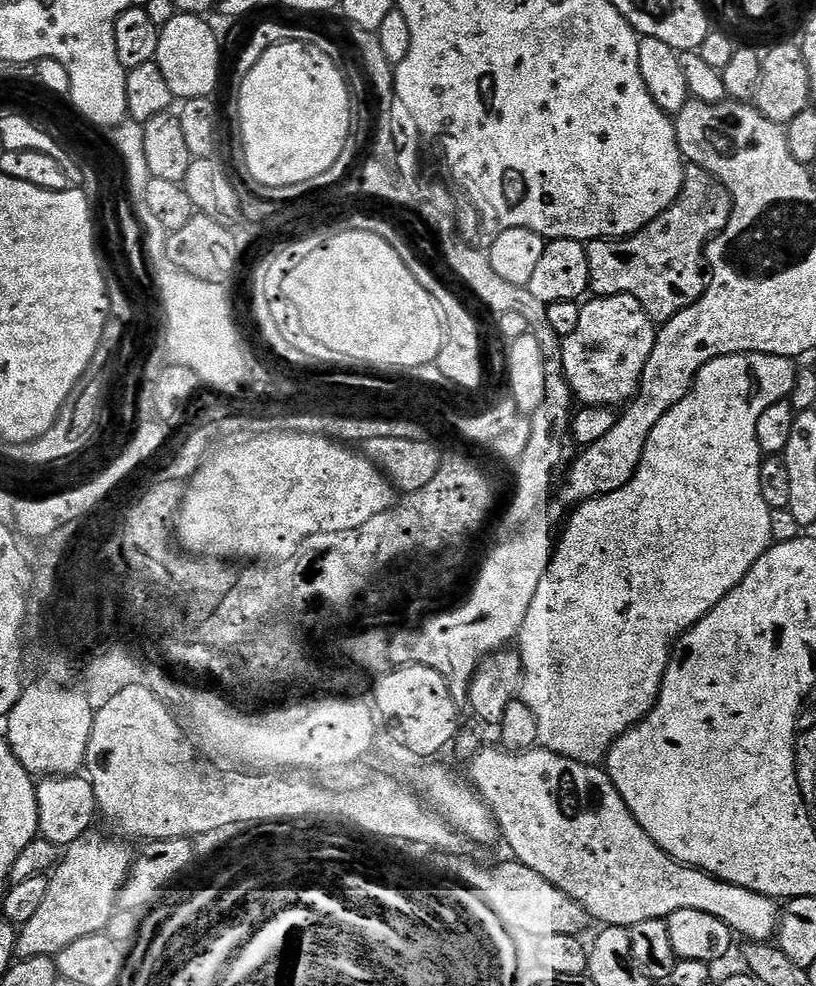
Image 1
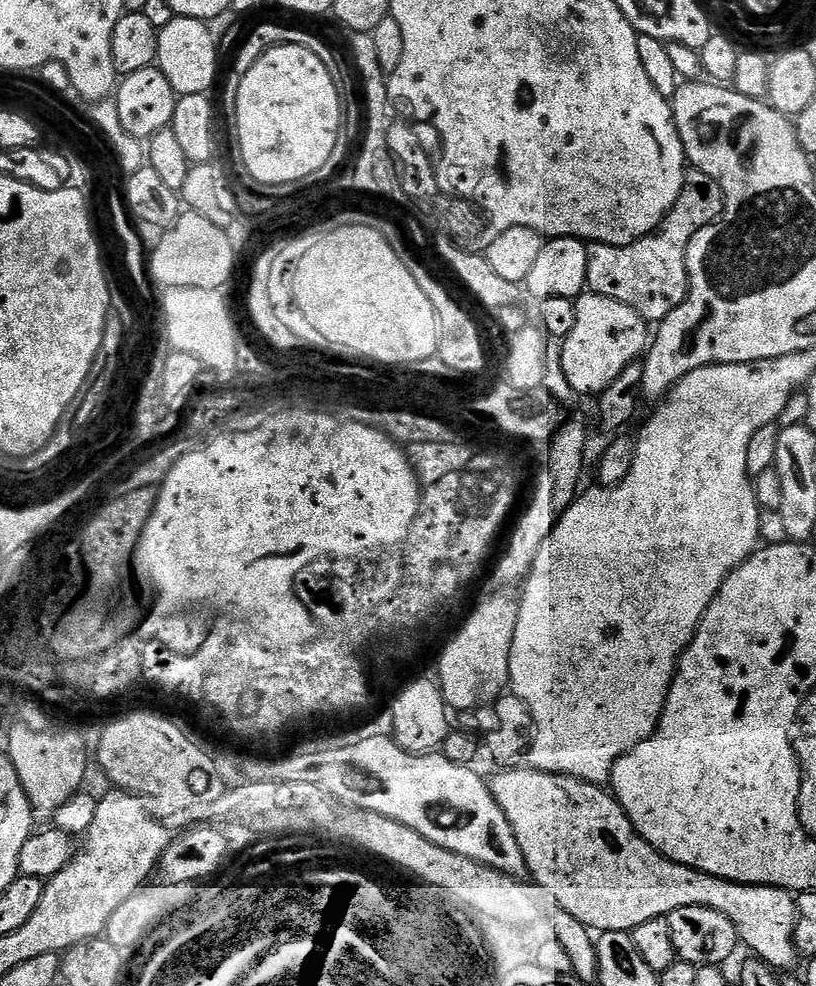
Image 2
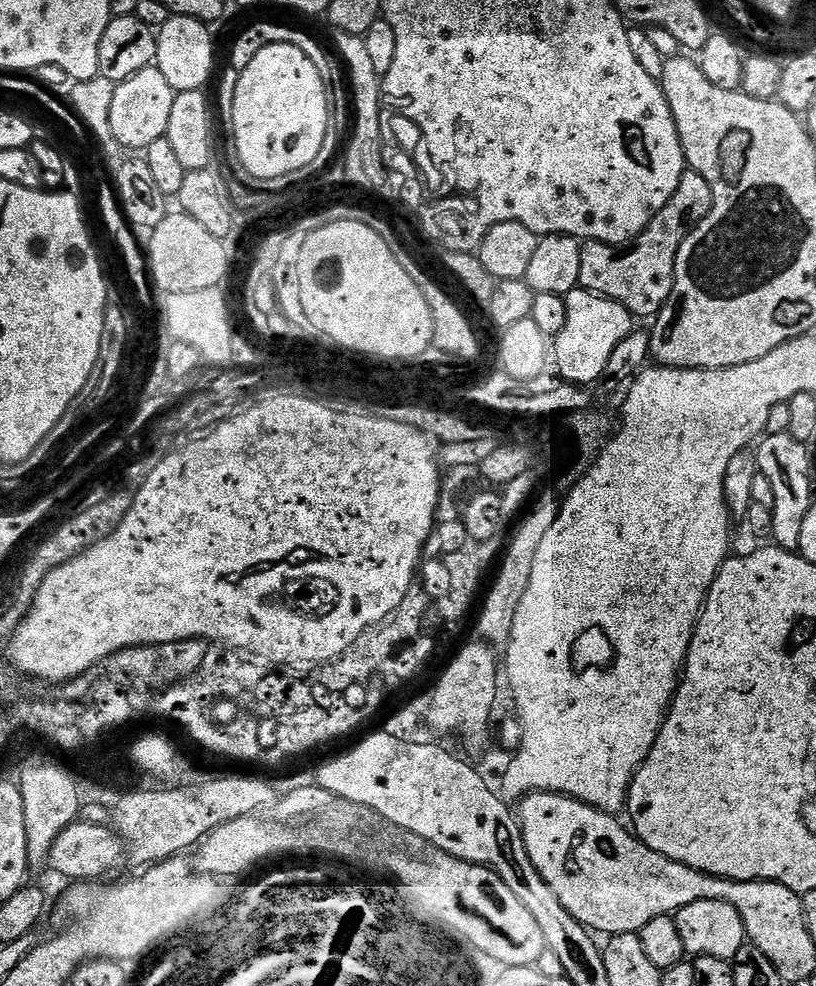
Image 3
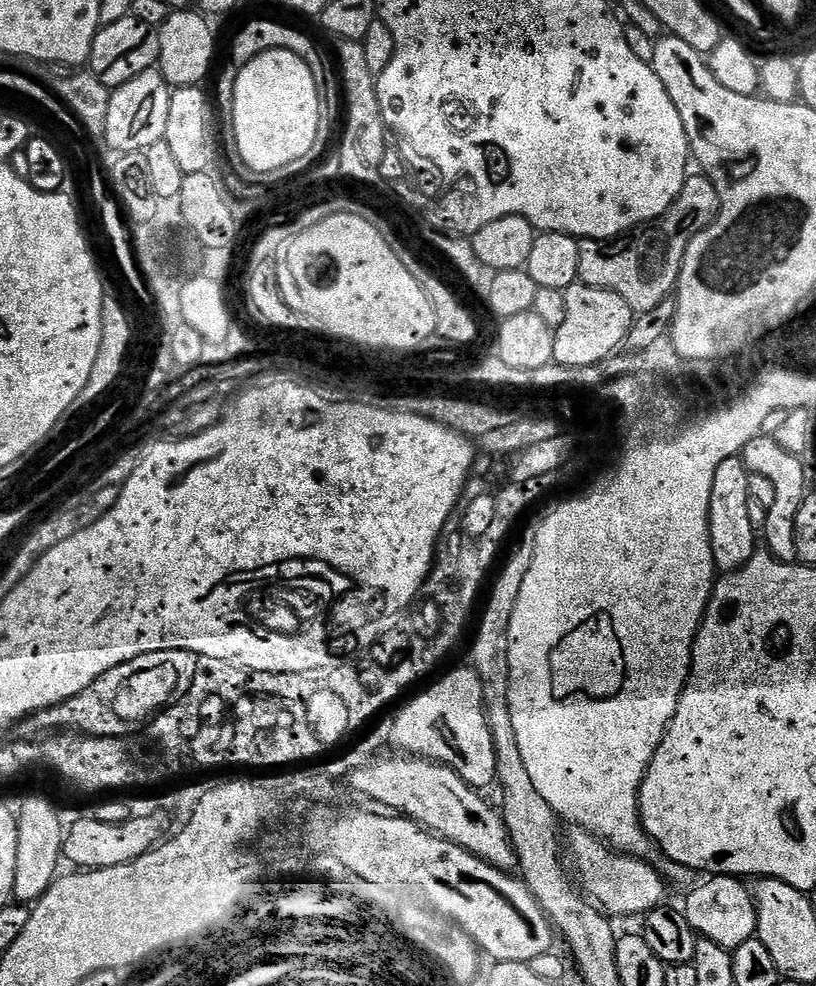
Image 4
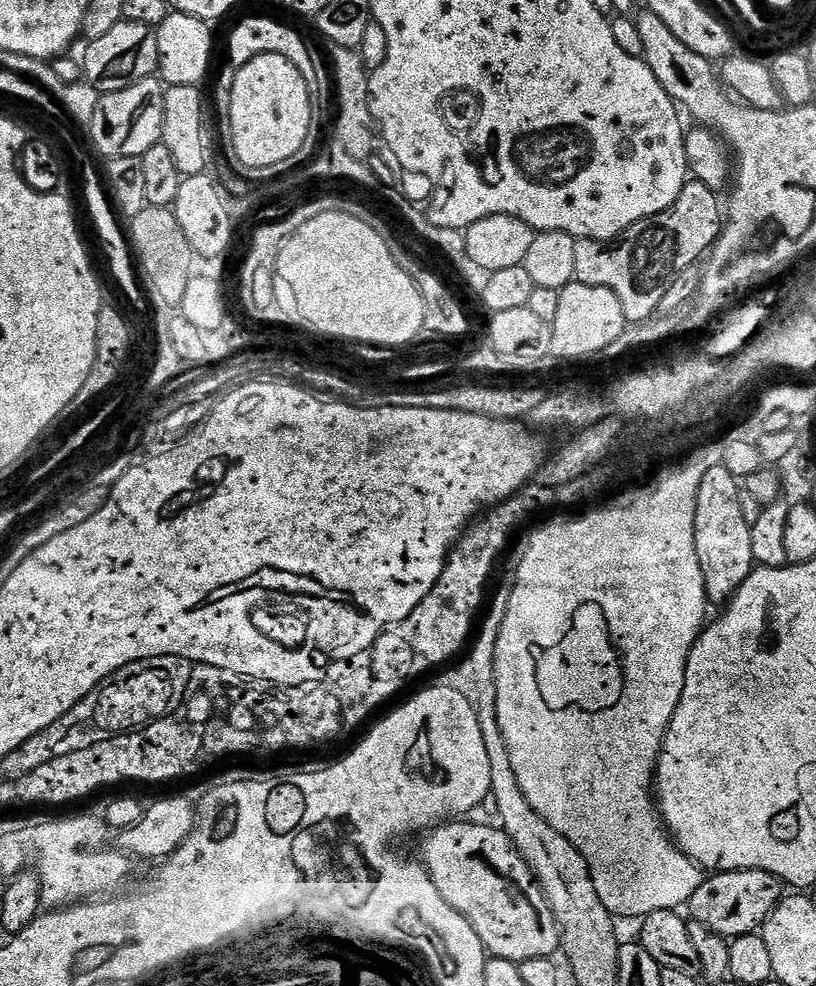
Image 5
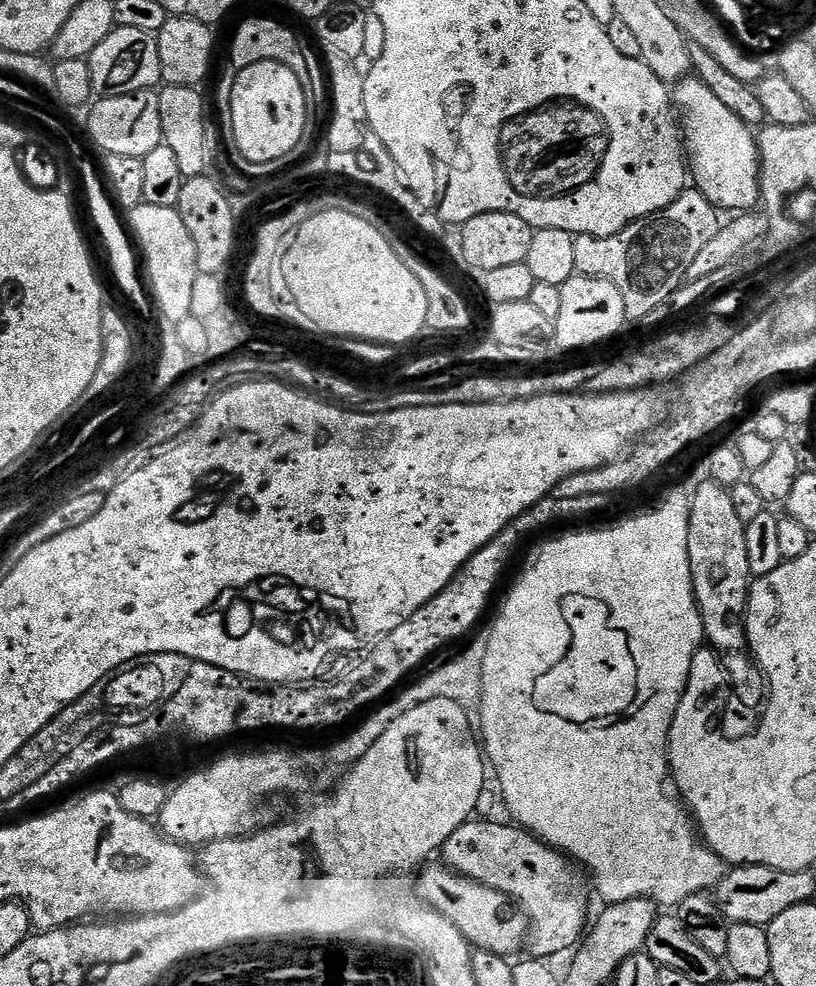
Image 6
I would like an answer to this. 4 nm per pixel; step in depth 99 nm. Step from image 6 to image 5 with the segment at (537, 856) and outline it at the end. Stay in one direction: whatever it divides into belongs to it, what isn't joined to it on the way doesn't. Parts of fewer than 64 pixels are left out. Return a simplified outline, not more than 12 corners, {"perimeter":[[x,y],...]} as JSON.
{"perimeter":[[499,827],[423,837],[438,894],[489,957],[555,957],[536,875]]}

